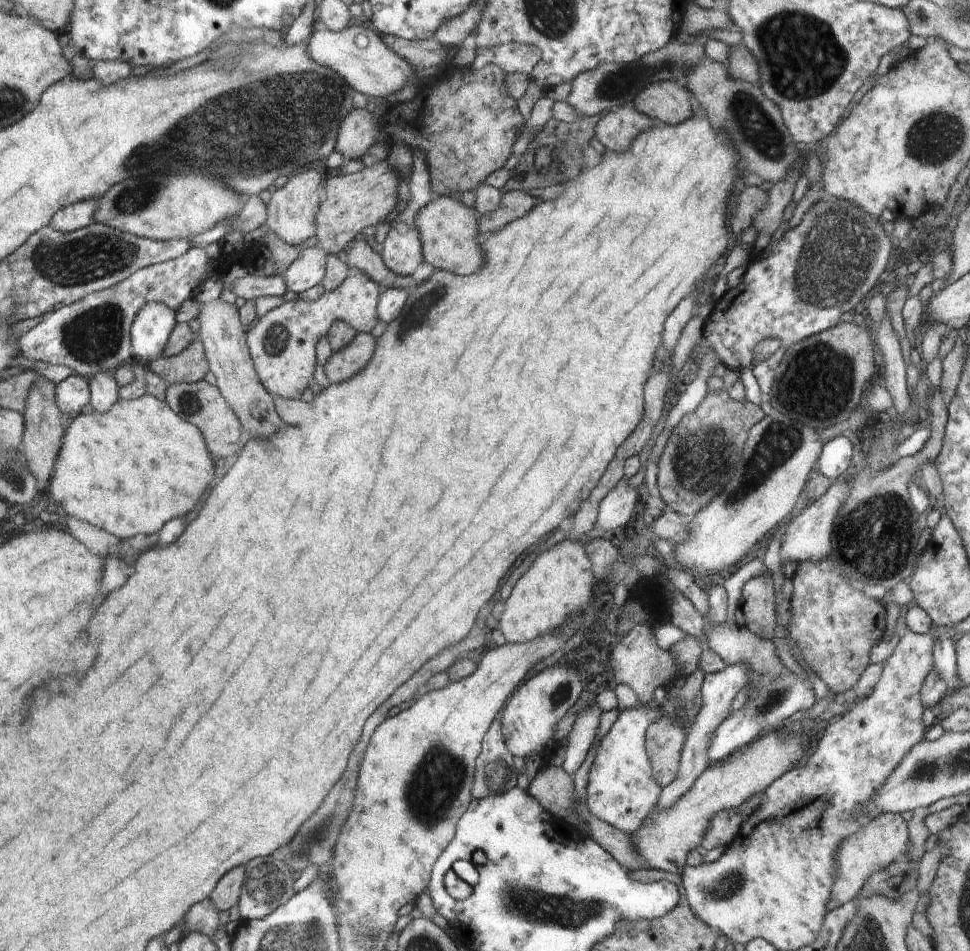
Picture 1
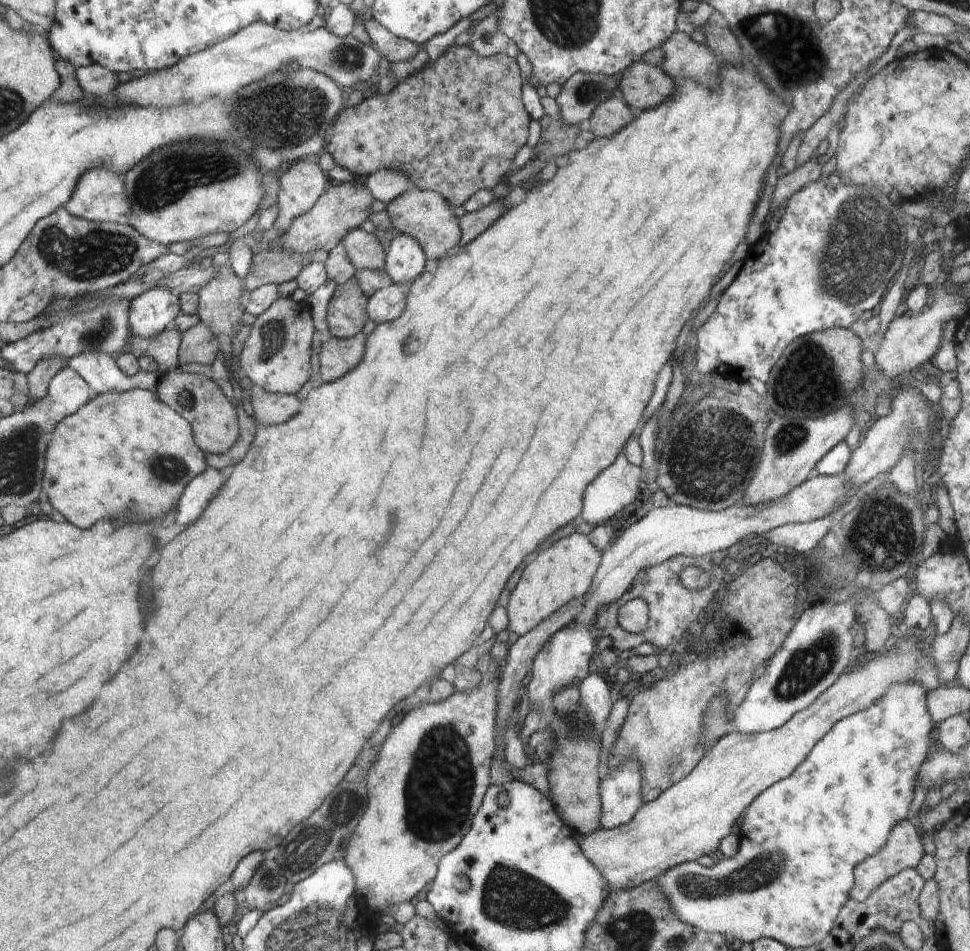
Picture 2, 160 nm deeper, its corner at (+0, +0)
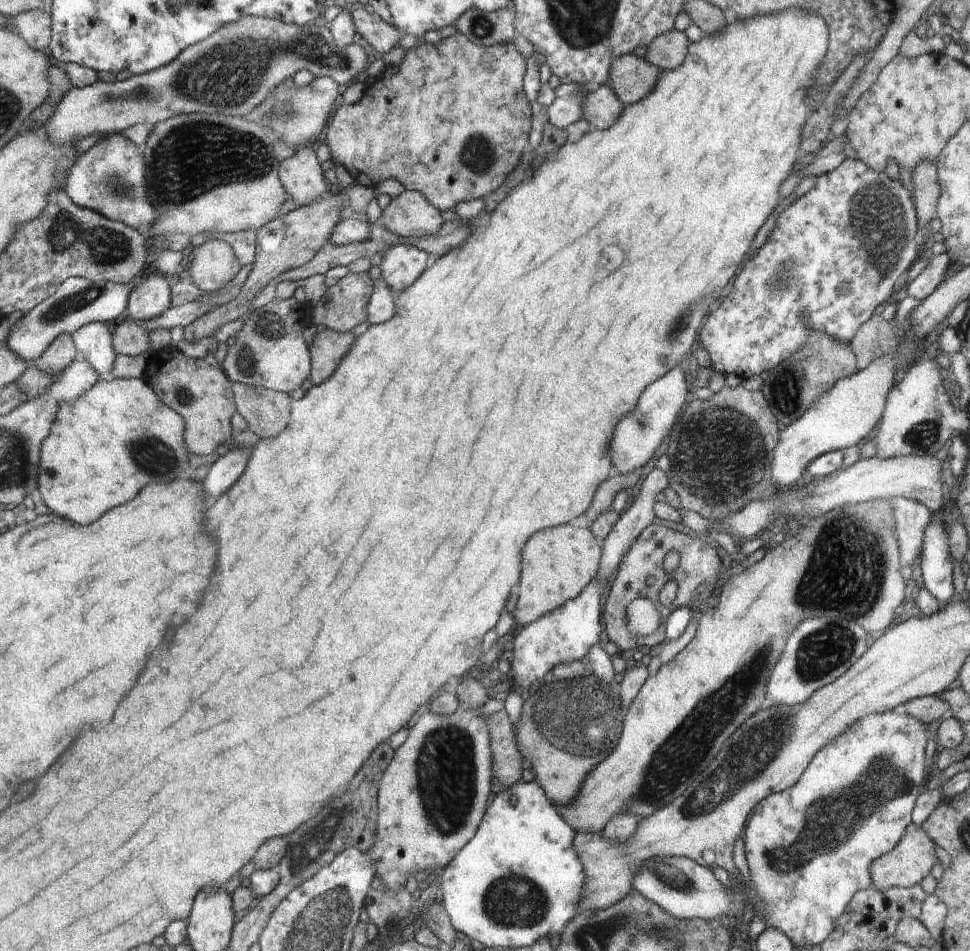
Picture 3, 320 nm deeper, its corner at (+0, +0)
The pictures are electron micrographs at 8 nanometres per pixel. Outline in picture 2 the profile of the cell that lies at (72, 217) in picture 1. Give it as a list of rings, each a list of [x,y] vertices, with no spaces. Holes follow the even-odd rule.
[[[106,165],[103,166],[103,169],[90,169],[80,178],[74,194],[66,202],[65,208],[77,217],[91,221],[110,221],[126,225],[134,206],[130,206],[130,194],[125,193],[124,175]]]

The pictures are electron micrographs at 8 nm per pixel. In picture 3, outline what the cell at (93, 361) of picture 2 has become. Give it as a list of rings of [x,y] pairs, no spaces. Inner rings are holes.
[[[92,321],[71,334],[79,358],[90,361],[90,364],[99,372],[100,378],[106,376],[117,355],[113,349],[112,331],[113,325],[104,321]]]

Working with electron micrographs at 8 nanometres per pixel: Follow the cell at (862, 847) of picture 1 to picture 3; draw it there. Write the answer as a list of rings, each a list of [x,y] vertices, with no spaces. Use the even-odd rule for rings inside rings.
[[[913,822],[905,830],[898,844],[886,854],[873,860],[870,865],[872,887],[886,890],[888,887],[911,887],[920,885],[922,879],[930,874],[932,866],[937,861],[934,852],[935,842],[924,832],[921,826]]]

